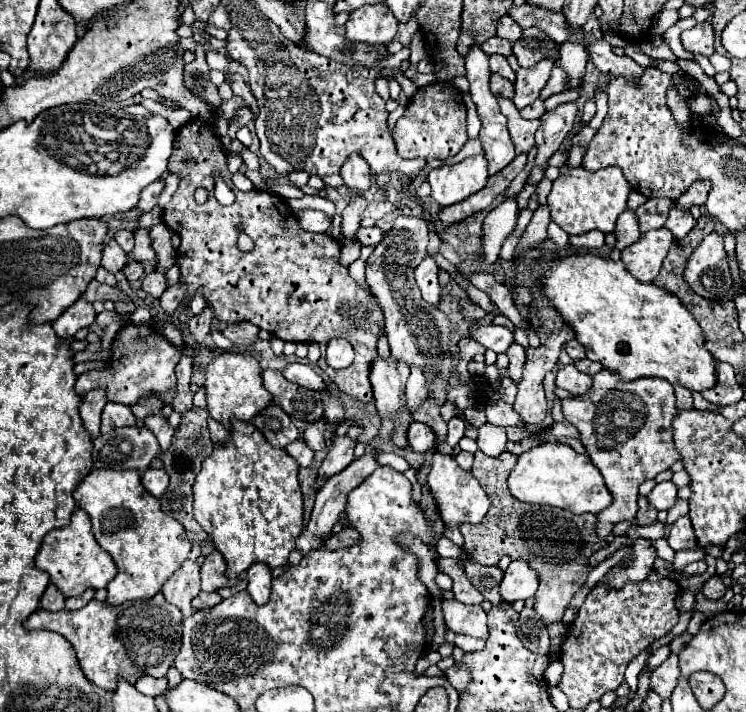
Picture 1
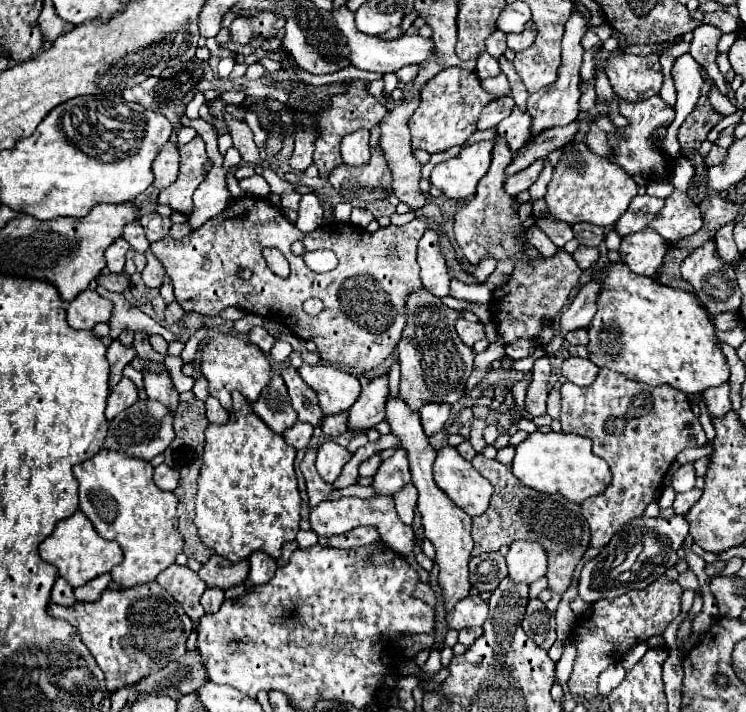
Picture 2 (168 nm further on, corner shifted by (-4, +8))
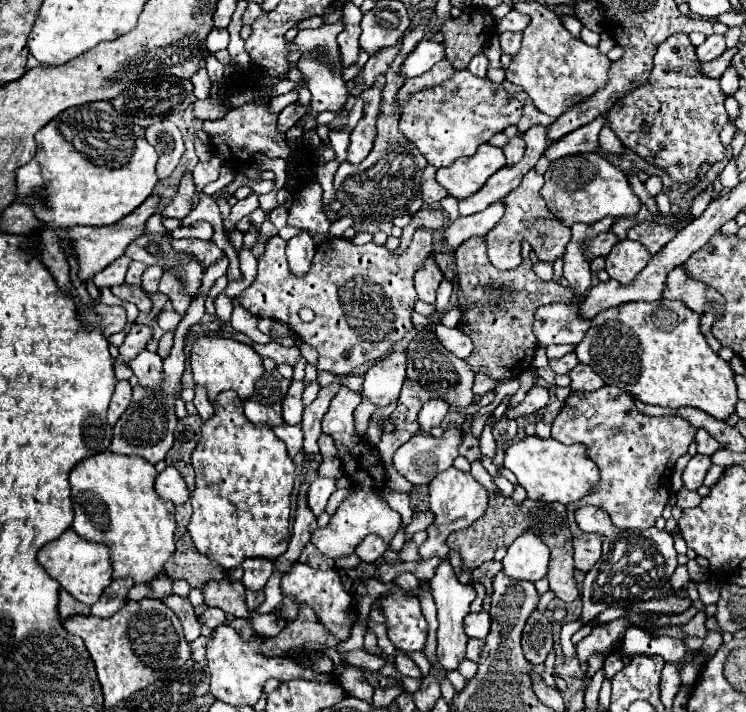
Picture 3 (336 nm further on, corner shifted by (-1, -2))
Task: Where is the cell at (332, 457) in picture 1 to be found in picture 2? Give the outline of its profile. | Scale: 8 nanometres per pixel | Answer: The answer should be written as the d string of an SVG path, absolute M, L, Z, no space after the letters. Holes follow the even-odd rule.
M387 376L369 382L369 386L363 388L361 398L349 408L347 430L353 432L355 428L379 424L383 420L383 402L387 398L387 390Z

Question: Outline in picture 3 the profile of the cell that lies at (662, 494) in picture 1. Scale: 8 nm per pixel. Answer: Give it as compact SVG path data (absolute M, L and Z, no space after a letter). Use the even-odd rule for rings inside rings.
M694 454L682 474L682 480L684 480L684 488L692 488L692 490L698 490L702 484L704 484L704 476L706 472L710 470L712 466L712 460L710 456L704 456L704 454Z

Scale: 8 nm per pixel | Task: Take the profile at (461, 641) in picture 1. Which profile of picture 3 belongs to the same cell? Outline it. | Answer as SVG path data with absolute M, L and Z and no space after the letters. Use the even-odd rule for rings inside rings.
M470 638L470 640L468 640L468 654L466 654L466 658L472 660L472 662L478 662L482 650L484 650L484 640L474 640L474 638Z

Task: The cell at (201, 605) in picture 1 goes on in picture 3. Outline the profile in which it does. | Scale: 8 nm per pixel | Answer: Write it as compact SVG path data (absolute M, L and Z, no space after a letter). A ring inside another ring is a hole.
M208 608L202 616L200 616L200 624L206 624L210 630L214 630L216 626L226 622L226 614L220 612L220 608Z

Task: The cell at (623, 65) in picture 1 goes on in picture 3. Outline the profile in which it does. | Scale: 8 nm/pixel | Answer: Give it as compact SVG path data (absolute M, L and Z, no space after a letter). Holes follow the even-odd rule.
M688 34L666 38L656 50L648 84L636 88L608 112L610 128L622 144L648 164L660 168L678 186L692 184L702 164L714 164L724 158L724 146L718 134L728 122L724 110L726 94L716 78L700 72L694 50Z

